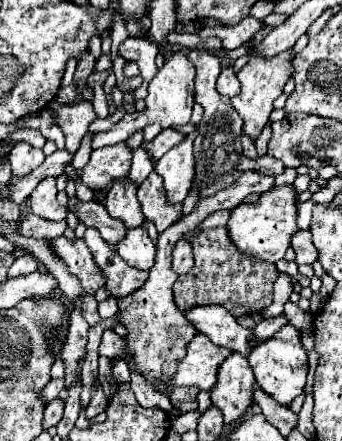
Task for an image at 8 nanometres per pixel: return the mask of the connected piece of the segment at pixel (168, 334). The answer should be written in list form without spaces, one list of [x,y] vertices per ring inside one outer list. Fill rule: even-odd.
[[[247,170],[243,172],[243,176],[239,178],[239,182],[227,186],[225,190],[219,190],[213,198],[201,198],[197,202],[197,206],[193,208],[191,214],[183,216],[179,222],[175,222],[173,226],[169,226],[165,232],[159,234],[157,240],[157,256],[155,256],[155,264],[149,272],[149,280],[135,290],[133,294],[119,298],[119,322],[127,328],[127,346],[129,352],[135,358],[135,366],[137,370],[147,378],[147,382],[153,380],[161,380],[165,386],[169,386],[169,378],[175,372],[175,360],[185,356],[185,346],[187,342],[197,334],[195,328],[185,320],[185,316],[177,310],[175,300],[173,300],[173,282],[177,280],[177,274],[171,270],[171,250],[173,244],[177,240],[181,240],[185,234],[193,232],[195,226],[205,220],[211,212],[215,210],[233,210],[235,206],[239,206],[247,194],[263,194],[267,190],[273,188],[275,176],[269,174],[261,174],[257,170]]]

